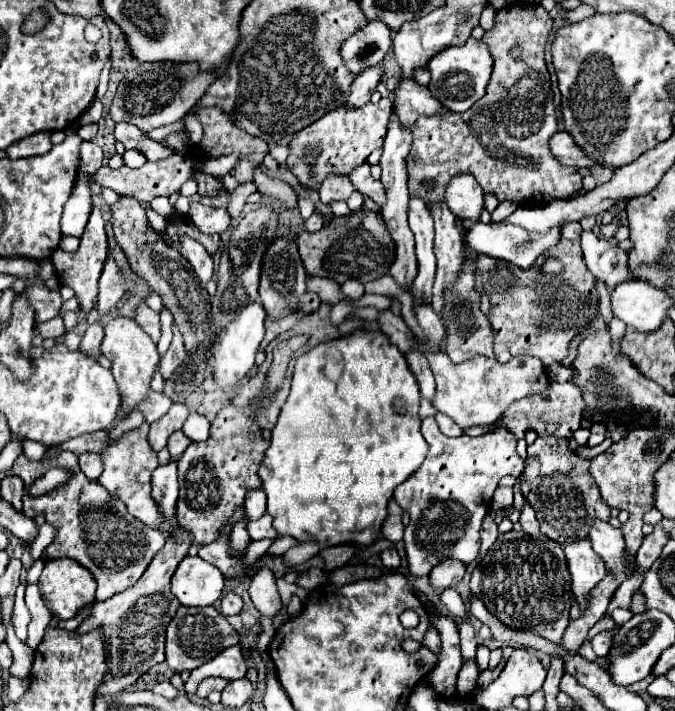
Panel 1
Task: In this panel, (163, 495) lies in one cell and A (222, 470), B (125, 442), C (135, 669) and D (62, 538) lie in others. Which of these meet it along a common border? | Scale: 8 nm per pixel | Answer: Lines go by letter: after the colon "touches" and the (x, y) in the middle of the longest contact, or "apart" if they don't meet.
A: touches (177, 495)
B: touches (153, 497)
C: touches (173, 532)
D: touches (161, 532)

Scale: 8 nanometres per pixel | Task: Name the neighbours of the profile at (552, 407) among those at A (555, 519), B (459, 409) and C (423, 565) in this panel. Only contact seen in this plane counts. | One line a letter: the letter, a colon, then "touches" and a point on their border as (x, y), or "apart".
A: touches (554, 435)
B: touches (525, 397)
C: touches (510, 432)

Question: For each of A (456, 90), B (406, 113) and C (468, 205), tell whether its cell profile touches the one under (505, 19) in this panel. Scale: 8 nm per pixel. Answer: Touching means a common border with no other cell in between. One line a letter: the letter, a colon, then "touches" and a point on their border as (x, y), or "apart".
A: touches (487, 83)
B: touches (428, 114)
C: touches (464, 173)

